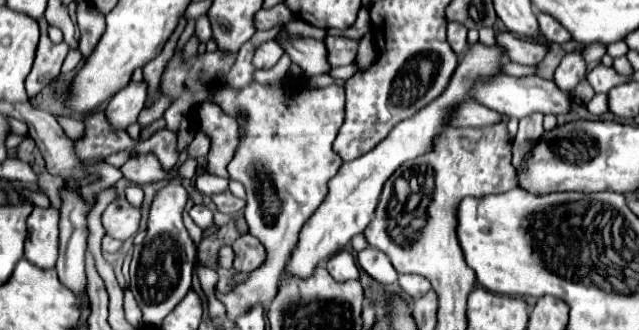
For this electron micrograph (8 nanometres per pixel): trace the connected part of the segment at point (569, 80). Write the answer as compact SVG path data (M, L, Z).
M573 51L563 57L561 65L555 71L553 81L561 91L571 93L585 79L585 75L587 75L587 67L585 61L581 59L581 51Z

